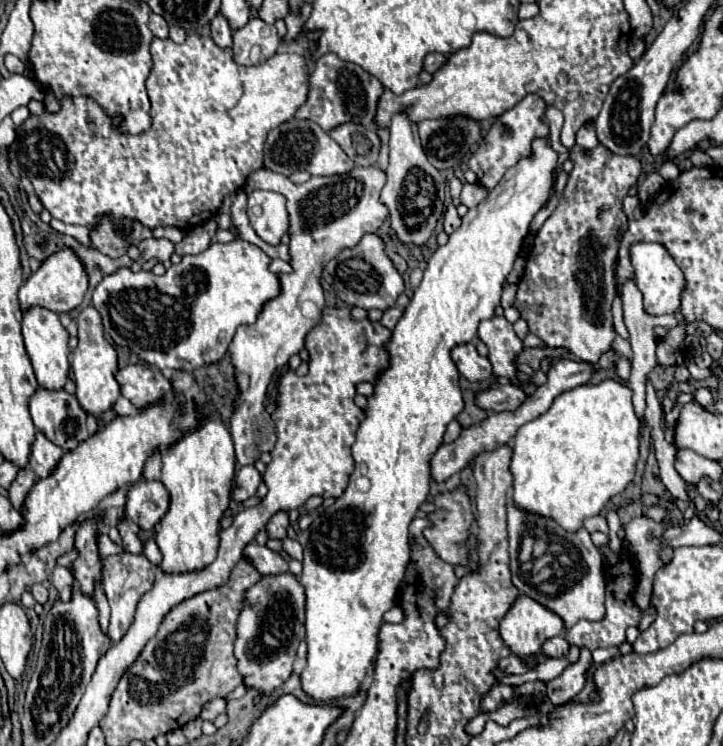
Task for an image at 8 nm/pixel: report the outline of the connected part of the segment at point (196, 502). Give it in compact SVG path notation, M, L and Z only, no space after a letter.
M208 411L208 421L196 429L196 433L188 433L182 441L172 445L172 449L164 451L162 455L162 477L160 481L170 493L170 507L166 515L160 519L156 527L156 543L162 553L162 561L158 569L162 573L190 573L190 571L202 571L206 569L214 559L218 551L218 523L224 511L230 503L230 491L232 491L232 477L236 469L236 455L234 445L228 429L220 423L220 417L216 411Z

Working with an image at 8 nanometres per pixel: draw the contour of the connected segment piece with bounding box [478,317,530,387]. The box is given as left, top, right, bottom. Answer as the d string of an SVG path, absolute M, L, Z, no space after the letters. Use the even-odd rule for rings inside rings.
M492 317L480 321L478 337L486 343L490 355L490 363L494 367L494 375L506 377L512 385L524 387L530 383L522 383L518 379L518 367L516 357L522 353L522 341L516 337L512 323L508 323L504 317Z

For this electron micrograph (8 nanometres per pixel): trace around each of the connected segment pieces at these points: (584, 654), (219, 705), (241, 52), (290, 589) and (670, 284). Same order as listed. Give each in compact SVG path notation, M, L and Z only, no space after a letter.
M582 649L578 661L568 665L560 677L556 677L554 681L550 681L546 685L548 699L554 705L562 705L568 699L572 699L574 695L578 695L586 683L586 673L588 673L590 665L592 665L592 655L588 649Z
M224 698L212 699L208 705L204 705L200 717L202 717L202 719L208 719L208 721L214 721L220 713L224 713L224 705L226 705Z
M250 19L246 27L238 29L232 33L234 45L232 45L232 53L234 53L234 61L240 65L250 65L250 49L252 45L260 45L262 47L262 55L264 59L272 57L278 51L280 39L276 35L276 27L264 23L262 19Z
M290 571L280 575L262 575L244 595L236 623L234 659L236 669L244 677L244 685L256 691L254 703L272 695L290 675L296 659L298 643L304 639L304 587Z
M636 243L632 247L632 265L638 277L638 289L644 295L644 309L650 315L674 313L680 307L680 289L684 289L684 275L672 261L668 251L658 243Z

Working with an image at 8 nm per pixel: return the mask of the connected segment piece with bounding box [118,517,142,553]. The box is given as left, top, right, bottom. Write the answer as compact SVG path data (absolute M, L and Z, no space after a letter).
M124 517L118 521L118 531L120 531L120 537L122 537L124 551L130 551L130 553L140 553L142 551L140 537L132 531L132 527L128 525L128 521Z

